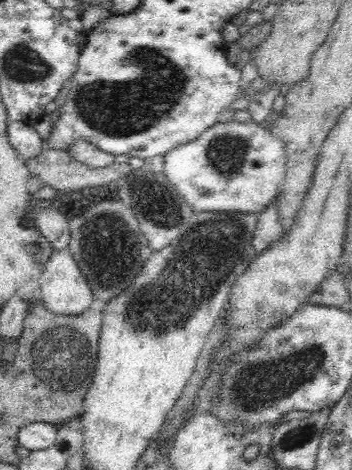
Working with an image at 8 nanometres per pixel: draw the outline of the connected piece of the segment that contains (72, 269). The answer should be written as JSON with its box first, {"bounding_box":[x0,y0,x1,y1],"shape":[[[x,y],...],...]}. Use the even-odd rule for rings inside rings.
{"bounding_box":[39,249,94,315],"shape":[[[69,249],[51,253],[39,289],[43,305],[56,314],[81,315],[94,300],[93,290]]]}

